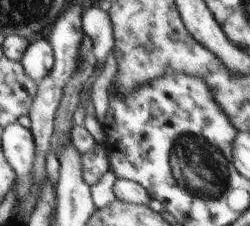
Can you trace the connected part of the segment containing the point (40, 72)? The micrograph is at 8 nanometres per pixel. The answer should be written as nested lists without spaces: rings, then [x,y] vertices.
[[[44,38],[29,43],[20,61],[25,72],[37,83],[50,73],[54,62],[52,46]]]

